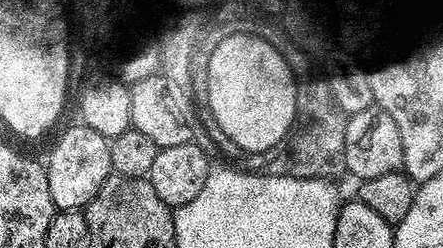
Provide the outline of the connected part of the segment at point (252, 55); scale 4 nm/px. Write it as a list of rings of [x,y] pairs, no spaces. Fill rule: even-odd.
[[[251,34],[226,36],[213,50],[212,57],[208,60],[208,105],[212,117],[245,153],[252,151],[270,153],[285,140],[290,128],[294,126],[299,86],[299,80],[294,78],[293,71],[289,69],[289,61],[260,36]]]

